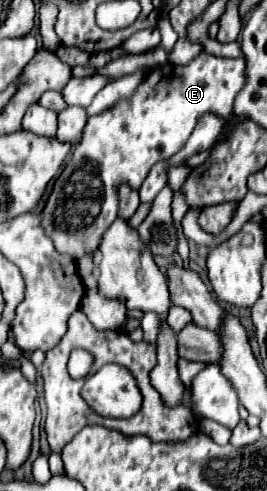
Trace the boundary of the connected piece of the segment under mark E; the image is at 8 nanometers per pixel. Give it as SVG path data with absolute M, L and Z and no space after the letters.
M200 53L194 61L190 61L184 67L166 63L150 69L132 97L120 99L100 115L88 117L82 139L74 145L72 161L60 173L58 181L54 183L54 191L42 211L42 227L46 235L54 241L54 247L60 253L72 255L74 259L80 259L84 253L94 253L106 227L110 227L110 223L118 217L120 183L128 183L132 189L138 191L154 163L168 159L170 155L178 153L184 147L202 115L214 113L228 121L234 113L234 99L244 85L246 85L246 67L242 59Z

